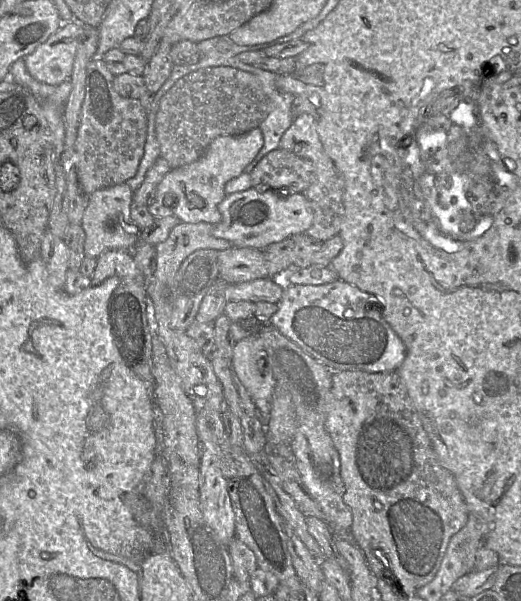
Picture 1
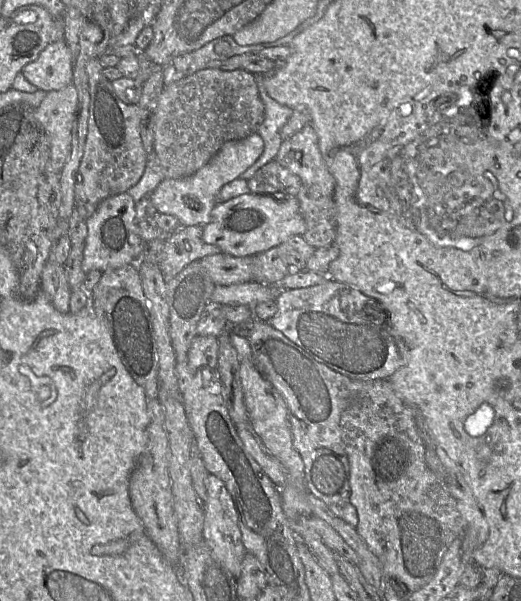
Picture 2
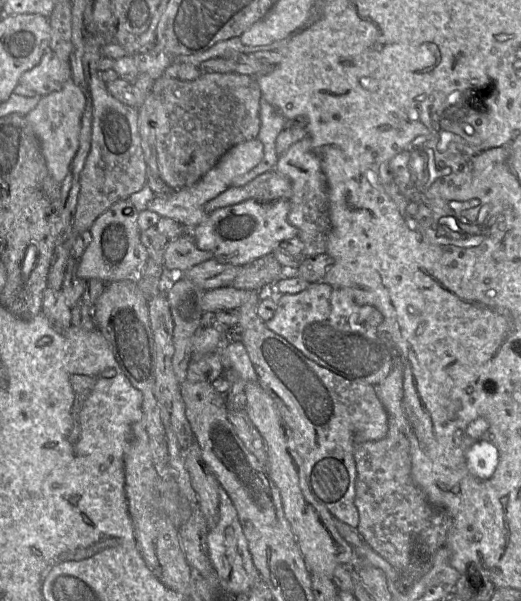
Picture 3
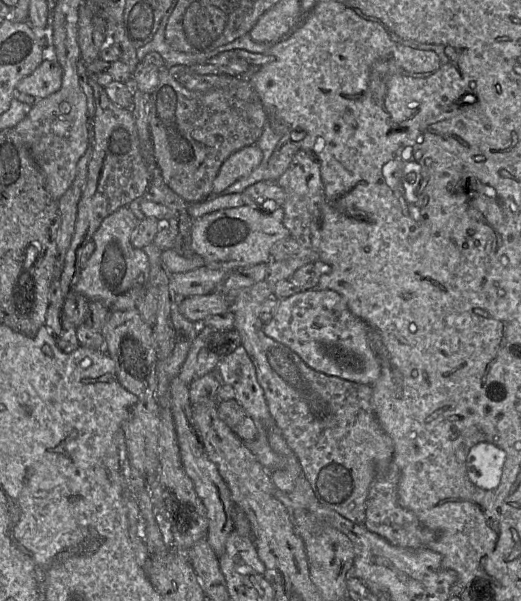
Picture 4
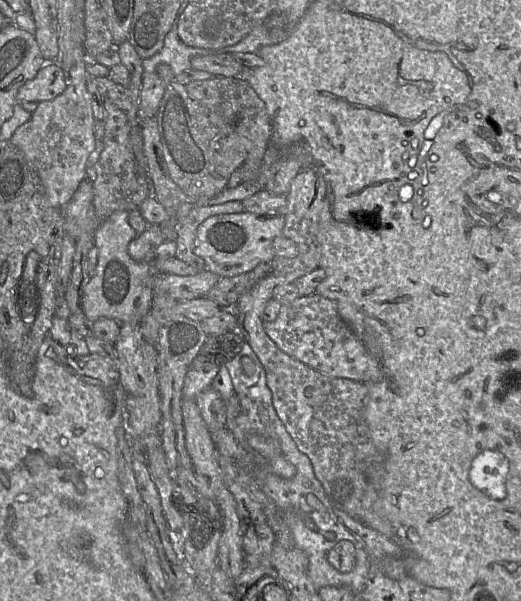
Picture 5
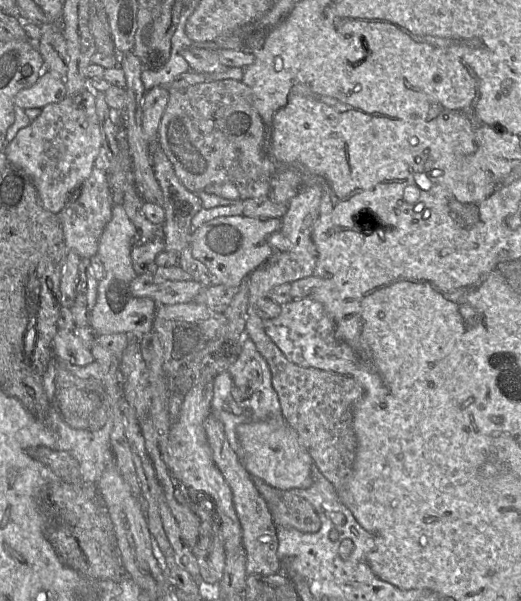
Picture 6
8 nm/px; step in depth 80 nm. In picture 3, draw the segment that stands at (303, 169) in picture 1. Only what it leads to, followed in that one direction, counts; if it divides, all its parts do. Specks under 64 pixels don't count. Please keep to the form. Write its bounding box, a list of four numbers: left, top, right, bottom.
[244,170,293,203]

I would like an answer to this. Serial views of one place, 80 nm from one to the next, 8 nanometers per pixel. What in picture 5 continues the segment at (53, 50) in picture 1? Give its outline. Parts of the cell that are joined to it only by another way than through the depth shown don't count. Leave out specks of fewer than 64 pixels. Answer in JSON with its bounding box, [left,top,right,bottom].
[17,62,66,102]

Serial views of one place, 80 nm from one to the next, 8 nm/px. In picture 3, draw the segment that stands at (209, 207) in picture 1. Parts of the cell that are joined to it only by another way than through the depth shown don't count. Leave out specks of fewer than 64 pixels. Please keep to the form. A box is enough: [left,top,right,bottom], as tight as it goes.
[147,139,264,229]

